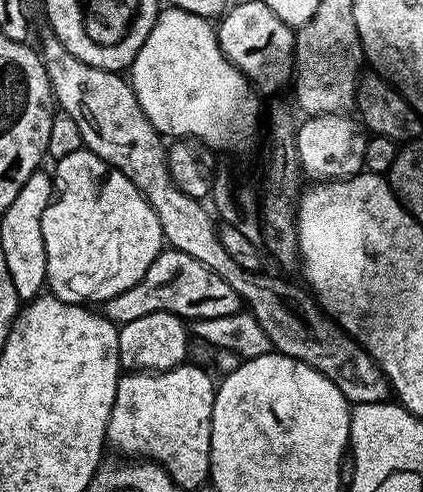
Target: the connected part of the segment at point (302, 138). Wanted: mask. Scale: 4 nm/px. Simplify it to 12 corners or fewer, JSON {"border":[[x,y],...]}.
{"border":[[344,113],[298,125],[301,172],[342,181],[365,170],[368,133]]}

